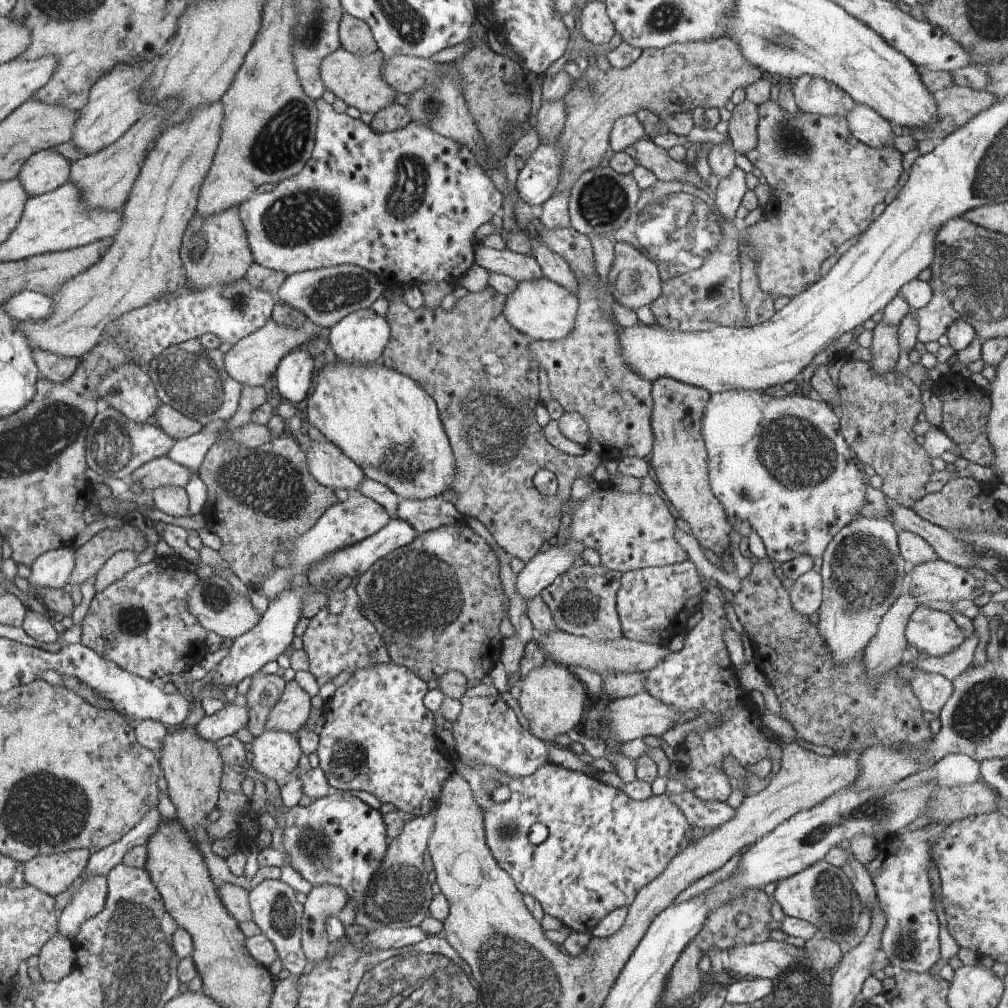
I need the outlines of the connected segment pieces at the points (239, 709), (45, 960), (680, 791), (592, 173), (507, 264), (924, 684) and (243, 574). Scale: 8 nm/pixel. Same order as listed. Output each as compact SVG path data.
M229 702L214 714L205 715L195 729L202 738L216 742L225 736L233 735L247 724L248 708Z
M54 935L46 942L39 956L39 970L44 981L54 984L74 970L77 954L73 942L62 935Z
M666 778L669 782L665 793L684 813L692 828L718 827L736 815L737 808L732 808L726 801L703 801L695 797L682 781Z
M610 165L587 170L574 182L569 196L569 219L571 227L587 237L611 235L625 226L636 208L641 191L632 174L620 174Z
M480 246L477 250L477 263L489 273L505 274L517 283L545 278L541 265L533 255L523 255L506 248L491 249Z
M916 670L910 683L921 710L938 716L953 693L953 682L938 673Z
M287 431L280 437L256 448L244 448L238 445L236 450L226 450L222 462L214 466L214 458L205 457L199 470L200 478L207 486L209 498L201 512L205 518L208 531L218 534L222 546L218 550L220 556L228 563L231 571L237 575L247 587L262 584L267 575L278 570L278 554L290 554L293 544L330 510L339 503L334 489L325 487L314 478L309 469L309 461L305 451L300 449L295 436Z

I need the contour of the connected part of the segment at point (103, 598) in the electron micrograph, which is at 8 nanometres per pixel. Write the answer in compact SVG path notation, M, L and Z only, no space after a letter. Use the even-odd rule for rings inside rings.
M172 560L151 561L138 565L120 580L98 591L91 600L83 619L81 643L97 651L105 659L117 663L124 670L158 681L166 674L182 674L198 658L198 650L206 652L206 627L189 610L189 593L198 575L194 570L172 564Z

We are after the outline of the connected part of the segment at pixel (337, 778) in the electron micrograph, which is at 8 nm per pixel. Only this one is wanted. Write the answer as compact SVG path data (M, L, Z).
M392 660L387 663L372 665L365 669L355 670L350 679L343 686L337 688L334 696L325 701L323 706L326 723L319 734L317 754L319 767L327 774L329 785L333 789L340 791L365 790L370 794L374 794L382 802L385 809L391 808L394 810L399 808L399 812L402 814L414 814L414 816L421 817L435 810L441 790L444 788L444 784L449 776L452 775L452 770L455 770L455 766L452 766L450 754L446 752L442 742L436 738L436 732L434 732L434 714L422 704L422 698L424 698L426 692L428 692L426 681L419 675L414 674L409 667L399 665Z

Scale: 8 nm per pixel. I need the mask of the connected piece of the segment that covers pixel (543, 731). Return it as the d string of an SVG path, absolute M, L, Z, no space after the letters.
M542 665L531 670L519 684L522 692L518 702L533 735L549 744L558 734L566 734L578 727L586 708L586 690L564 665Z

